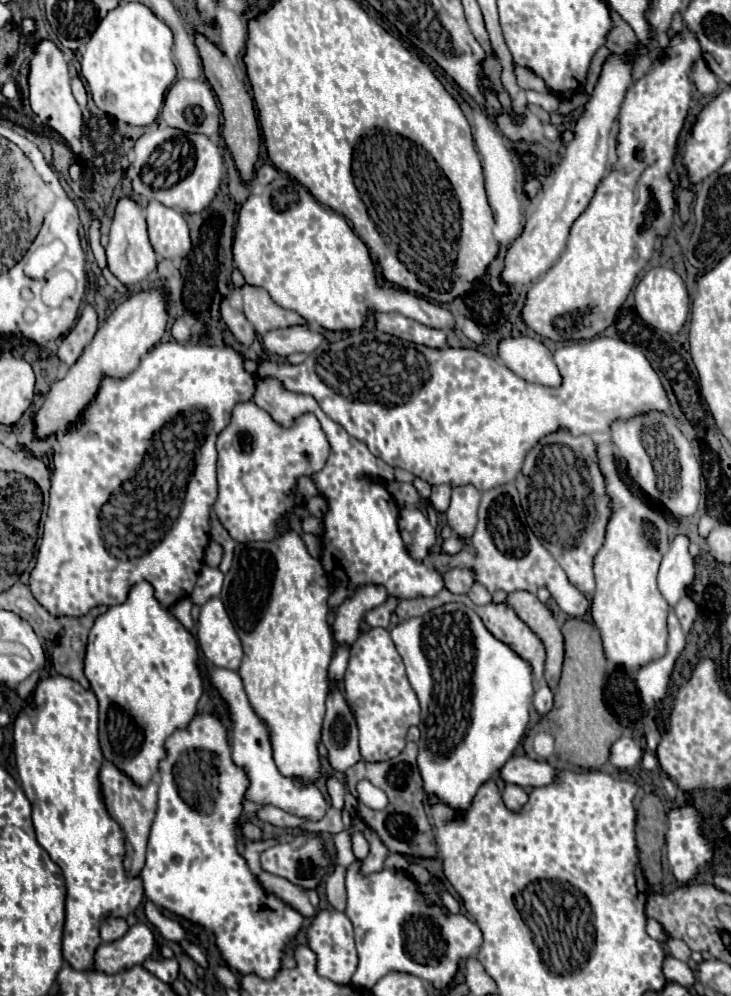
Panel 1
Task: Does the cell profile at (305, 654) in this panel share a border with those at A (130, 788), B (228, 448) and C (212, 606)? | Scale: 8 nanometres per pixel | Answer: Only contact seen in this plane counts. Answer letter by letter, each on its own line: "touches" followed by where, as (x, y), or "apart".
A: apart
B: touches (259, 542)
C: touches (240, 642)

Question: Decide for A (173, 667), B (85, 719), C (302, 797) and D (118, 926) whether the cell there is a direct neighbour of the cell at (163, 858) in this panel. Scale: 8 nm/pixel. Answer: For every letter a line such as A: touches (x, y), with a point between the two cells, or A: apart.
A: touches (167, 738)
B: touches (143, 884)
C: touches (240, 766)
D: apart

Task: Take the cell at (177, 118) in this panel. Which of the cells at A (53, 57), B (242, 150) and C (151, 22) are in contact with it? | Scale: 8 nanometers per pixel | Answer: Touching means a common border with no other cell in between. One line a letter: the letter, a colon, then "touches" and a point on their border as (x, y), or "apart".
A: apart
B: touches (214, 94)
C: touches (171, 86)

